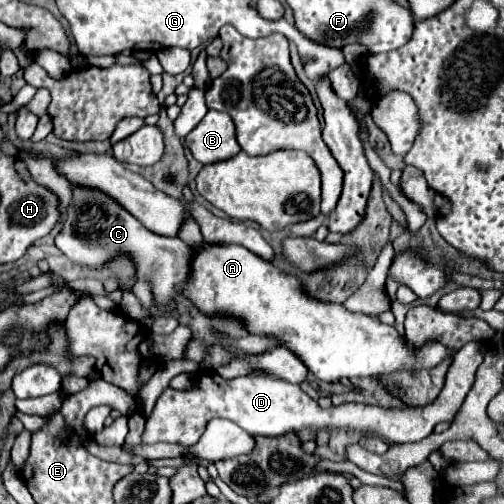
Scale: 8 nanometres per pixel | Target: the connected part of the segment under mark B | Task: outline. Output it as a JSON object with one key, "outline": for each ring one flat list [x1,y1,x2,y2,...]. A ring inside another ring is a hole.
{"outline":[[208,111,204,119,186,135,184,145,202,165,230,159,240,151,234,121,222,111]]}

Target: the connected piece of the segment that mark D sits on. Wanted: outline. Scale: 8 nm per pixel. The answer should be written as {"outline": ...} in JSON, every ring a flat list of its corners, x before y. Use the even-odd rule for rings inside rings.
{"outline":[[468,341,456,355,454,365,446,373,446,385,442,393,424,407,378,407,362,403,342,403,338,407,322,409,312,397,308,397,298,385,280,381,276,377,264,375,246,375,224,379,214,371,198,373,196,383,190,389,178,391,168,387,156,401,154,411,146,419,142,433,142,443,178,443,178,445,196,445,204,425,212,417,224,417,238,423,252,437,282,437,288,433,298,433,308,429,318,431,360,431,364,435,384,437,392,443,410,443,428,437,434,431,434,425,440,421,452,421,460,409,468,389,474,383,474,373,482,363,486,347,482,341]]}

